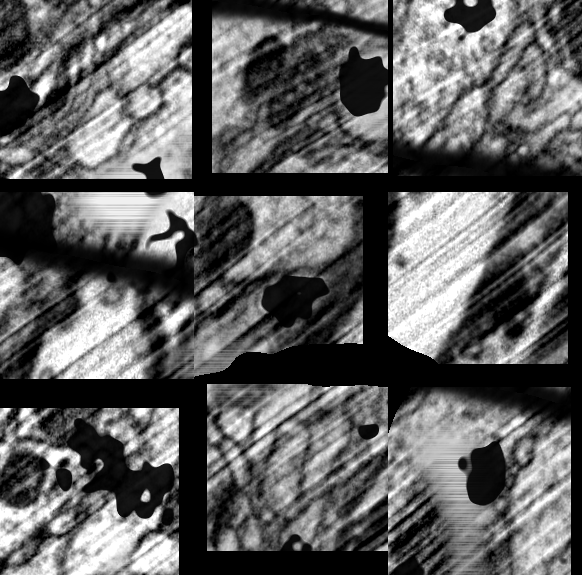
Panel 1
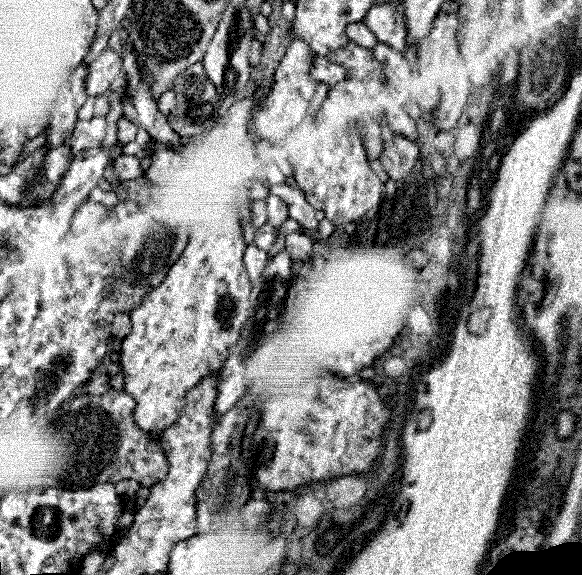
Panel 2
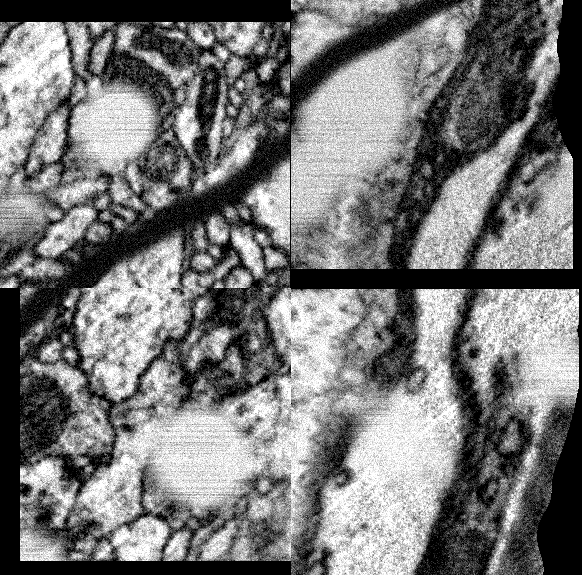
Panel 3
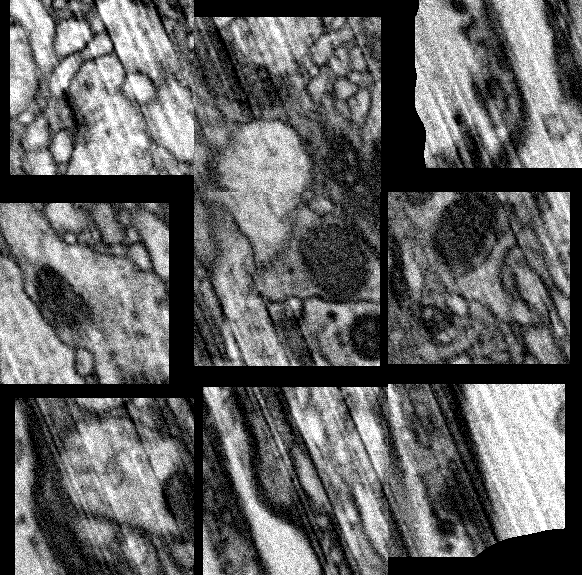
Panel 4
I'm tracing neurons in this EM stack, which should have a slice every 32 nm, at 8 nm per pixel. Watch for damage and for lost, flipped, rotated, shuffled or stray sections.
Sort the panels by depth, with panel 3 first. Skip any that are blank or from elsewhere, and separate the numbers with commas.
3, 2, 4, 1

